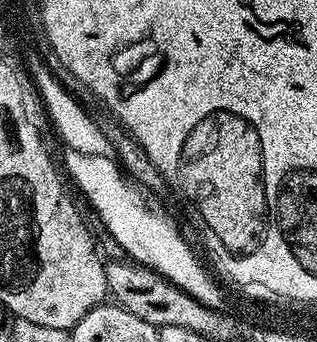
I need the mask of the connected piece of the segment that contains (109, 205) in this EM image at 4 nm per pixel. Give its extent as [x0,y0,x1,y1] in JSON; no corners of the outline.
[63,149,216,305]

